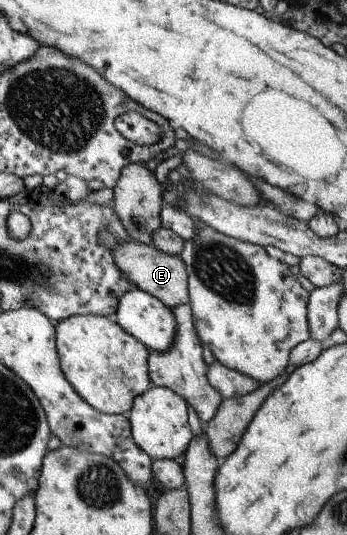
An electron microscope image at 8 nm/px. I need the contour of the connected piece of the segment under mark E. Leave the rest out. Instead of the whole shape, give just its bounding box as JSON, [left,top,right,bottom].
[111,240,188,309]

